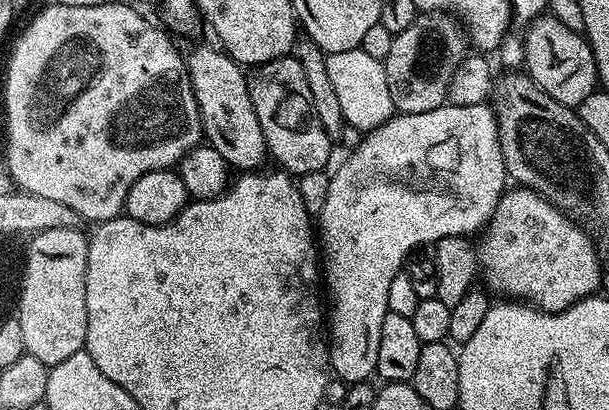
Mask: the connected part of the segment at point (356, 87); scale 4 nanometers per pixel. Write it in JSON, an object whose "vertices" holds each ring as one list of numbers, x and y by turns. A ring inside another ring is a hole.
{"vertices":[[342,50,325,55,326,74,334,85,338,102,342,105,345,125,349,129,357,128,360,134,367,134,373,128,382,126,396,112,390,98,390,82,386,82,386,70,378,58,370,58,363,50]]}

